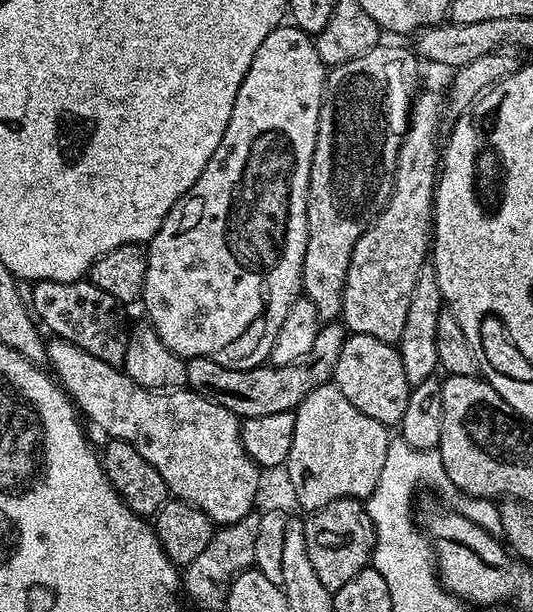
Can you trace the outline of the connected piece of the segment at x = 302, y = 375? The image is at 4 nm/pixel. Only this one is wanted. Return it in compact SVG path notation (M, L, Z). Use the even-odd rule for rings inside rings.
M323 322L318 328L311 351L302 359L279 367L263 365L252 369L228 369L224 365L216 365L216 361L208 357L187 359L186 387L212 401L212 405L224 405L224 409L242 419L294 411L304 401L304 397L312 393L312 389L327 386L333 380L336 361L340 358L340 349L347 334L341 322Z

